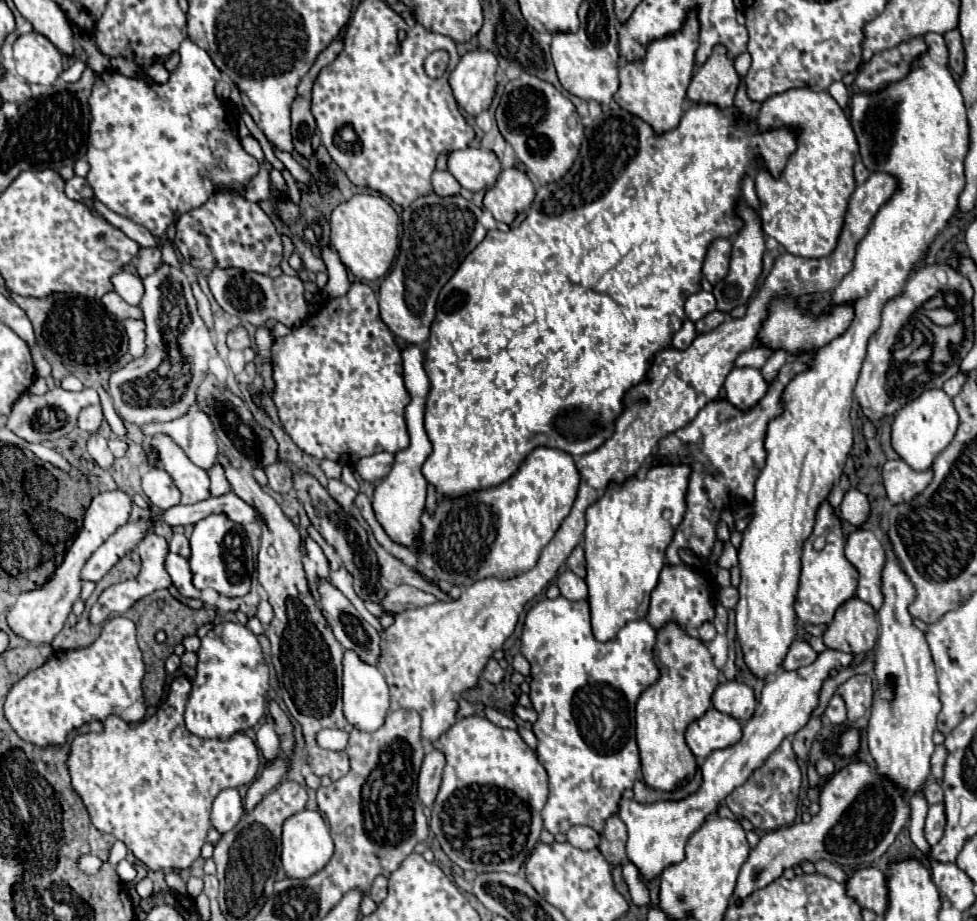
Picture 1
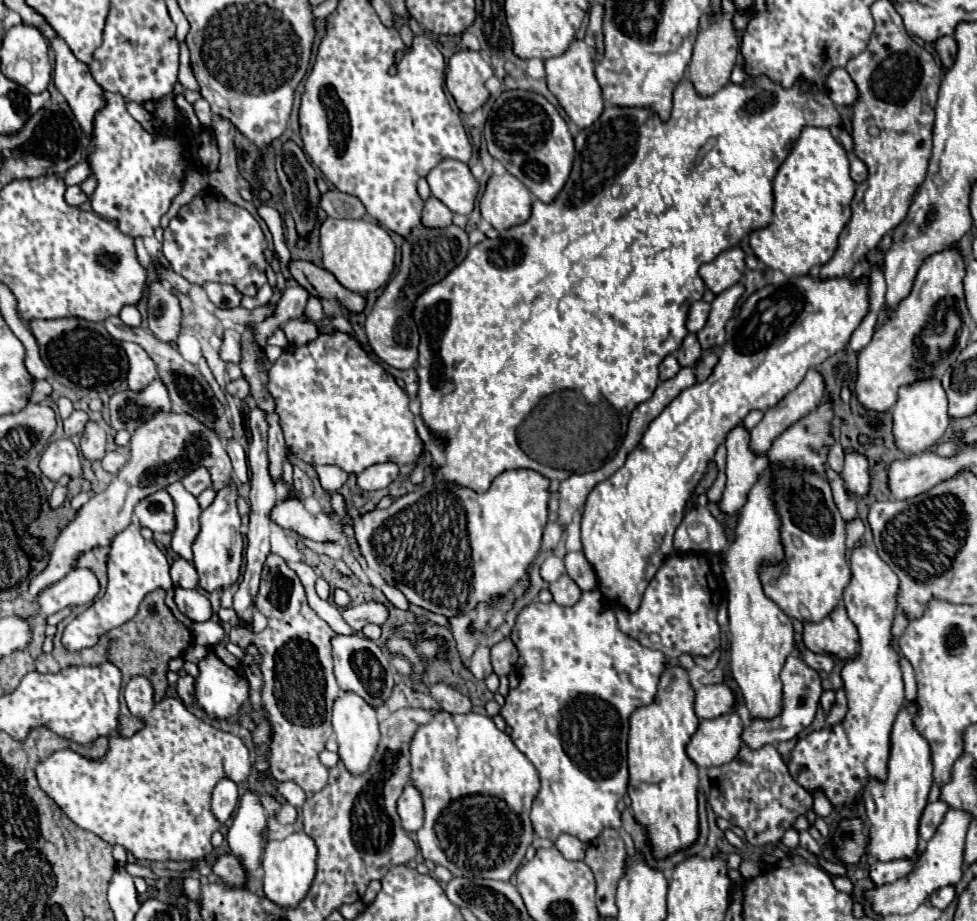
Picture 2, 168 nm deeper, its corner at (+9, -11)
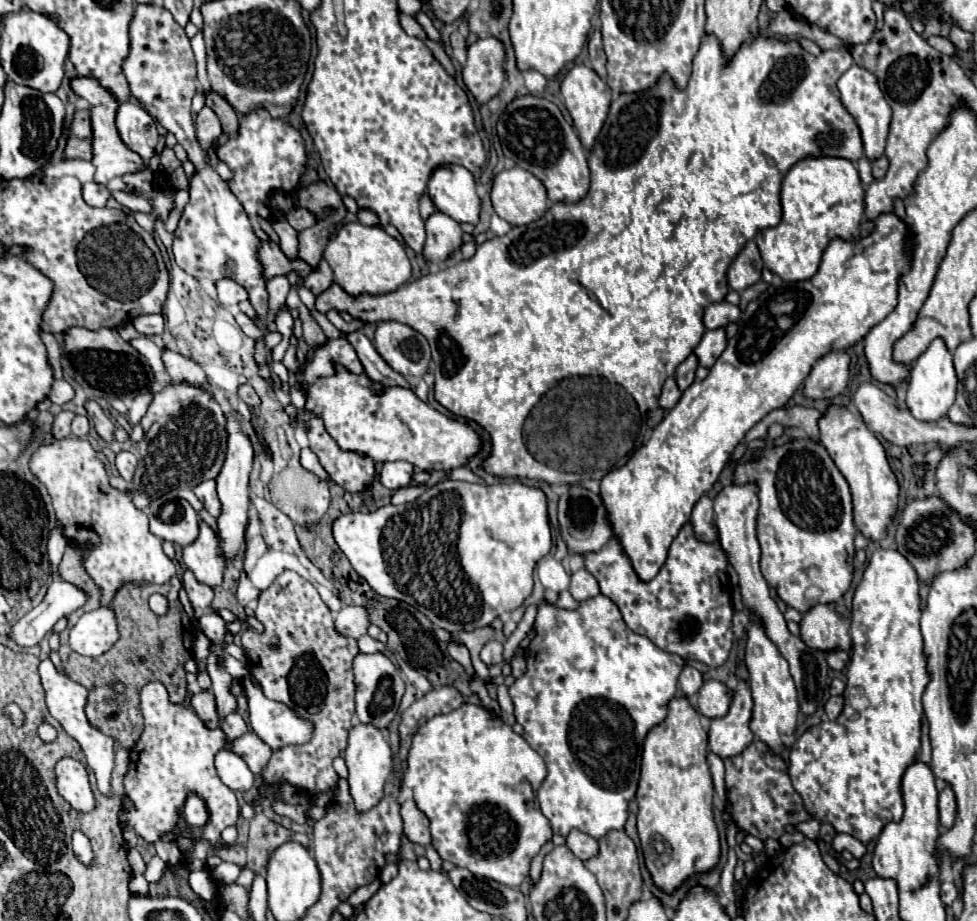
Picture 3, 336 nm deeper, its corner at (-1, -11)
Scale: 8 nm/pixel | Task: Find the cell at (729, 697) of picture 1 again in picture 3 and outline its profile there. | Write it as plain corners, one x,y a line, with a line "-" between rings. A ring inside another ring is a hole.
707,680
701,686
699,696
699,712
707,718
721,718
729,712
731,706
731,692
723,682

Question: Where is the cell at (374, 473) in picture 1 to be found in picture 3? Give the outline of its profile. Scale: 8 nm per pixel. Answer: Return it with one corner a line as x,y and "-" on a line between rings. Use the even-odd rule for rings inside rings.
385,462
379,472
379,482
389,490
397,490
409,486
411,476
413,476
413,466
409,462

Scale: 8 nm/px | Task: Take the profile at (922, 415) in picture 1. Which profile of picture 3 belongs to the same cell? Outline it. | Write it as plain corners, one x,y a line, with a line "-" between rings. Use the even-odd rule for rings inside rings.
933,340
929,348
917,358
911,376
909,376
909,388
907,388
907,408
913,418
925,420
925,422
939,422
947,416
951,404
955,402
955,388
957,388
957,376
955,368
951,364
951,352
945,348
943,340

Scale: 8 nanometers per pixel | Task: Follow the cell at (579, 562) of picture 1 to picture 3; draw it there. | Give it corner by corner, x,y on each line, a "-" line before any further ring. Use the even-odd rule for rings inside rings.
685,524
669,548
665,566
651,582
641,582
631,568
631,562
611,538
601,550
587,552
585,568
599,582
601,594
615,600
625,614
627,626
641,636
647,636
657,648
699,660
707,666
721,666
733,644
731,630
731,582
727,576
727,558
721,546
699,542
693,538
691,524

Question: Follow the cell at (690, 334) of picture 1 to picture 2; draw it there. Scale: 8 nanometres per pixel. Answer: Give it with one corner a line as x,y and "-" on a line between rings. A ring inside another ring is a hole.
667,356
659,366
659,380
669,380
669,376
675,376
679,372
679,362
675,356

